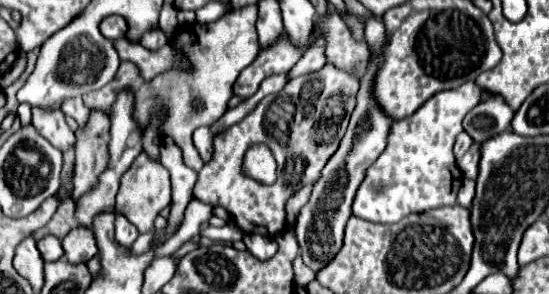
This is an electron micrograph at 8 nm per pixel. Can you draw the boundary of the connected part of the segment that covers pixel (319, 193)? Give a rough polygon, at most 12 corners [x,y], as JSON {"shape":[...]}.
{"shape":[[366,21],[368,75],[338,151],[300,209],[302,259],[340,251],[356,189],[394,125],[372,99],[384,23]]}

